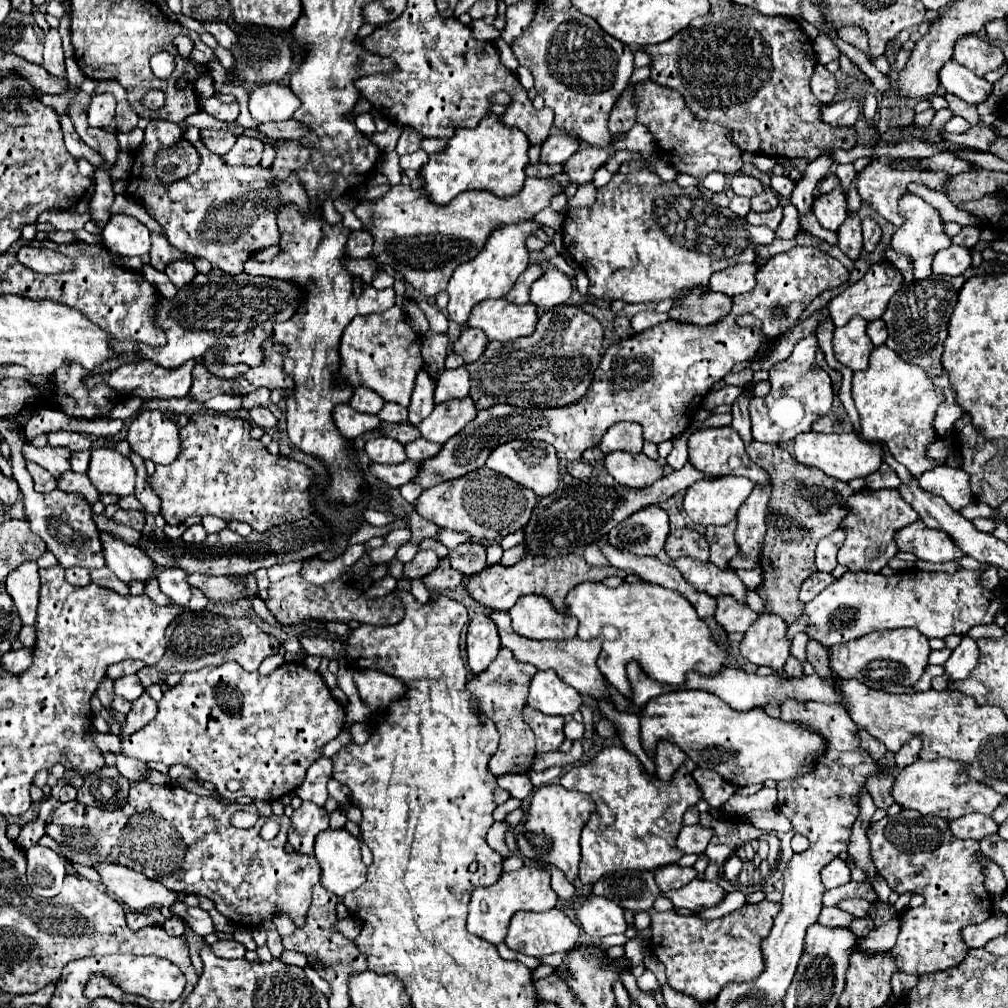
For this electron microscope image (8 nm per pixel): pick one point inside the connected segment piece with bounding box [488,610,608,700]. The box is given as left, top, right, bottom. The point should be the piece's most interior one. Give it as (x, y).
(574, 660)

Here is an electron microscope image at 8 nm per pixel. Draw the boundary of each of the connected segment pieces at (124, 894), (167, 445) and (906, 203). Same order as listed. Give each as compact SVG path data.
M94 866L102 876L106 890L132 912L146 912L150 908L172 908L180 894L168 890L164 884L146 878L144 874L124 866Z
M142 408L132 418L126 440L136 454L156 464L172 464L180 454L178 426L160 410Z
M904 194L898 202L898 212L904 218L904 224L900 228L896 228L894 236L892 236L892 248L898 254L910 256L914 262L914 278L916 280L924 280L928 276L932 276L932 260L934 254L942 248L948 248L952 244L950 236L944 232L944 220L940 216L940 212L936 208L932 208L932 204L928 204L926 200L922 200L916 194Z

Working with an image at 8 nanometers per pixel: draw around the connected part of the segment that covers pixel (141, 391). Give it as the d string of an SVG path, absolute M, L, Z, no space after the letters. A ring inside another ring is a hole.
M186 362L176 370L164 370L156 364L124 364L122 366L122 390L136 390L136 398L152 400L152 398L184 398L192 384L192 368L196 362ZM138 372L138 378L134 374Z

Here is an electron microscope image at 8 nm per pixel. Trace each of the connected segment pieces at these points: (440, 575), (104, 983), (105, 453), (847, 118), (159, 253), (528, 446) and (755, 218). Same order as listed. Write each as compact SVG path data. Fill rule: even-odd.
M444 558L444 560L440 560L440 566L434 572L430 572L428 576L422 578L422 582L430 594L446 594L448 590L456 590L460 586L462 578L464 578L462 572L454 570L450 566L450 562Z
M102 976L90 980L90 996L108 996L118 1002L128 1002L128 994L124 994L118 986L114 986L110 980Z
M96 448L92 450L88 478L100 492L128 496L134 494L136 468L130 458L122 456L120 452L112 448Z
M846 98L842 102L830 102L822 106L820 118L832 126L850 126L860 114L860 98Z
M152 234L152 248L150 248L150 264L158 270L164 270L170 260L182 258L182 252L176 250L164 236Z
M512 440L506 444L500 444L486 460L486 466L508 476L510 480L518 482L524 488L530 488L538 496L548 496L558 490L560 484L560 464L556 458L554 446L538 440Z
M778 206L776 210L764 212L764 214L748 214L748 222L754 226L768 226L770 230L776 230L778 224L782 220L782 206Z

